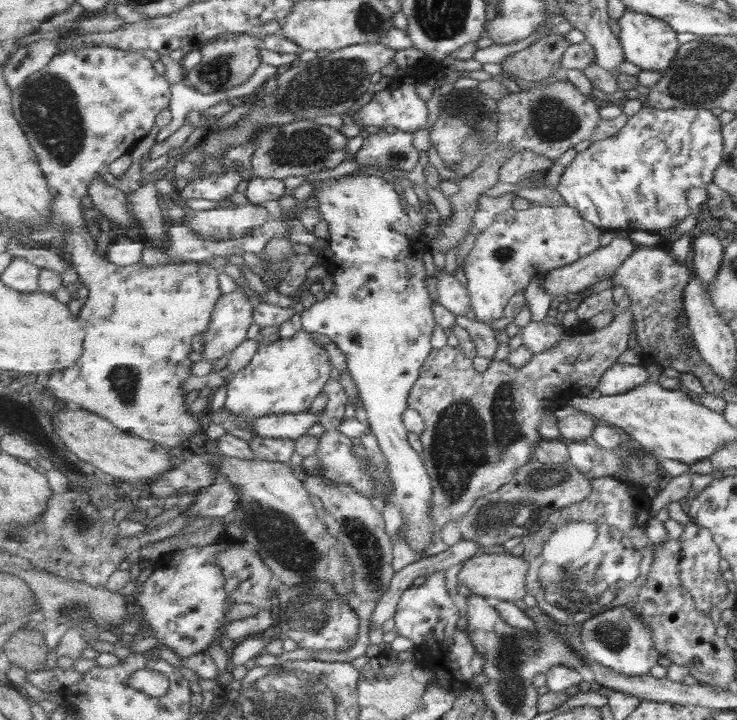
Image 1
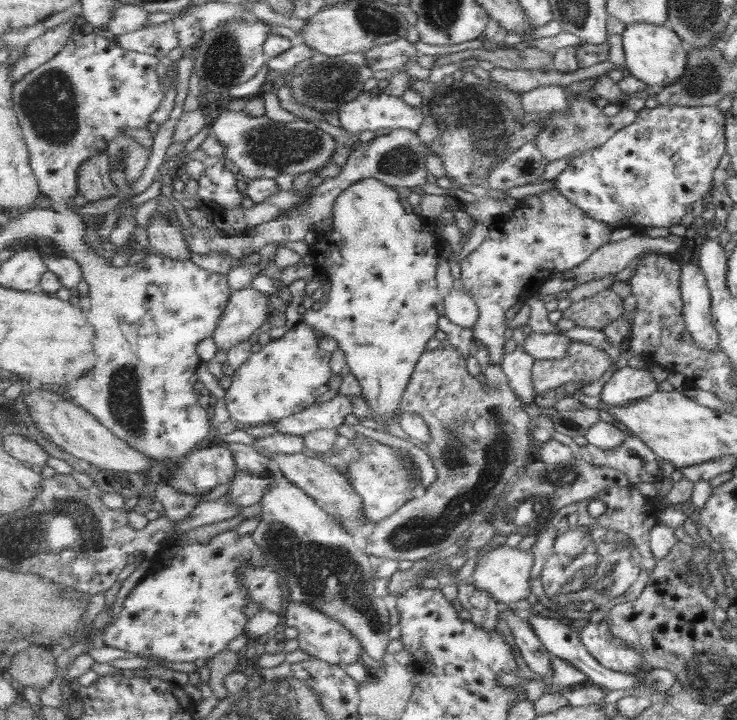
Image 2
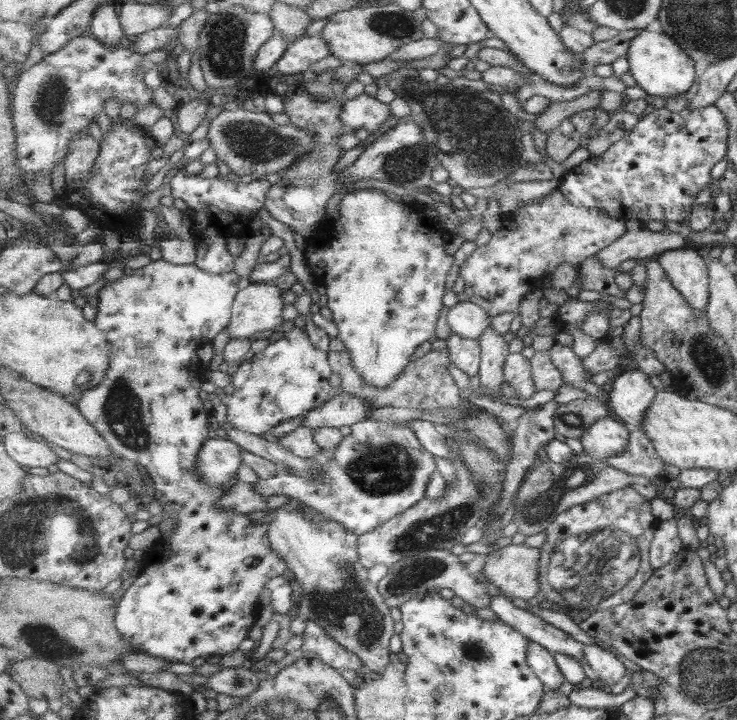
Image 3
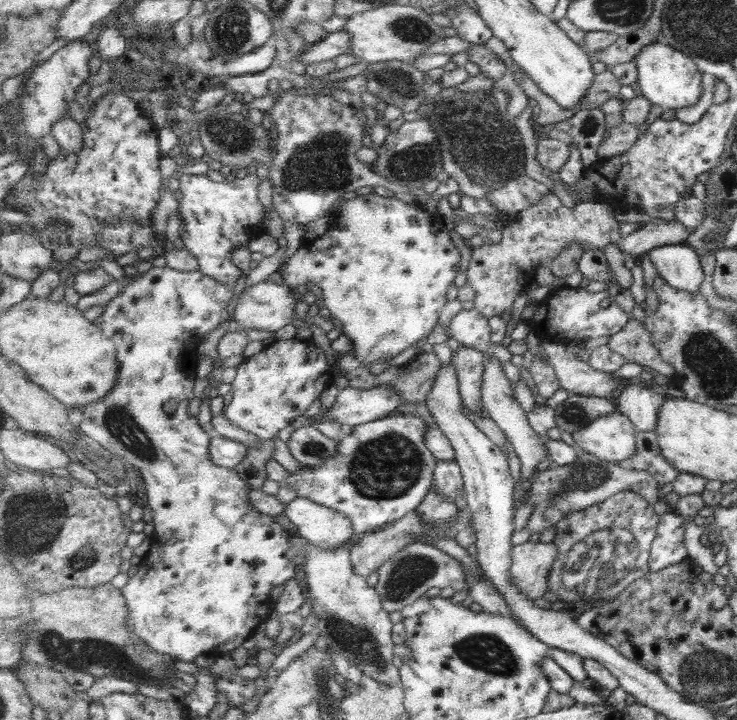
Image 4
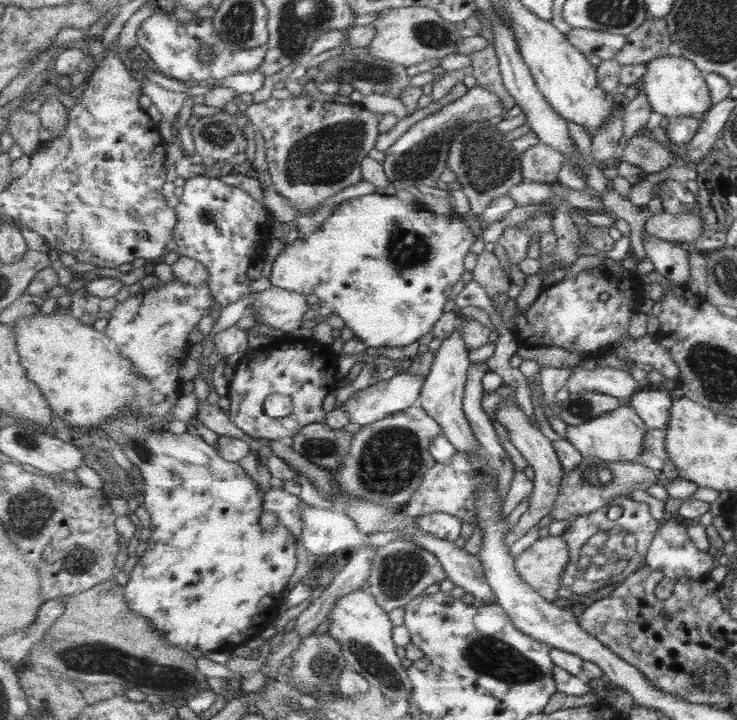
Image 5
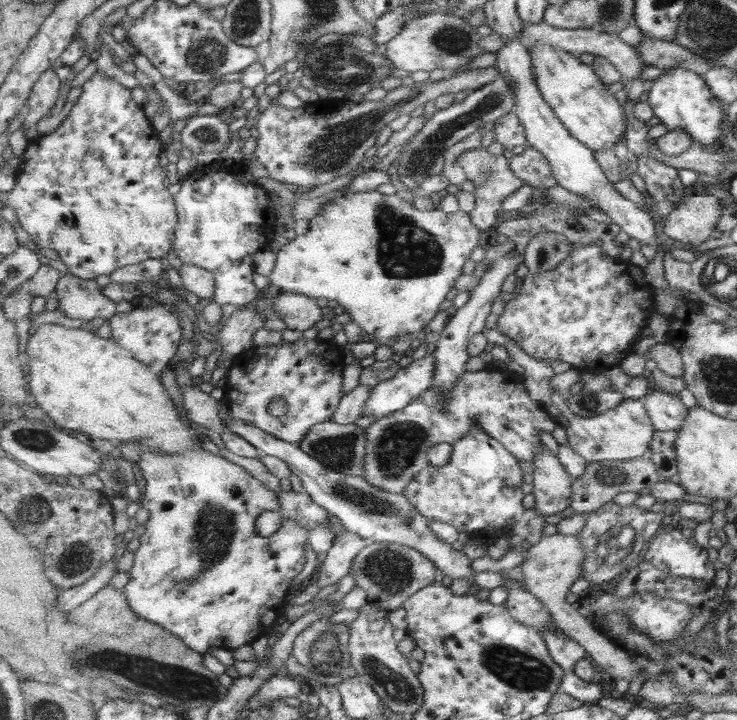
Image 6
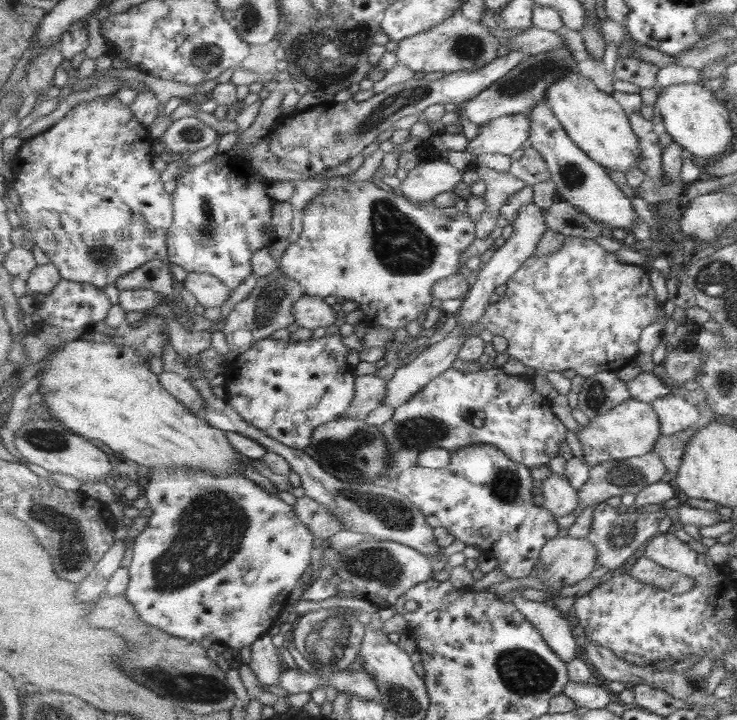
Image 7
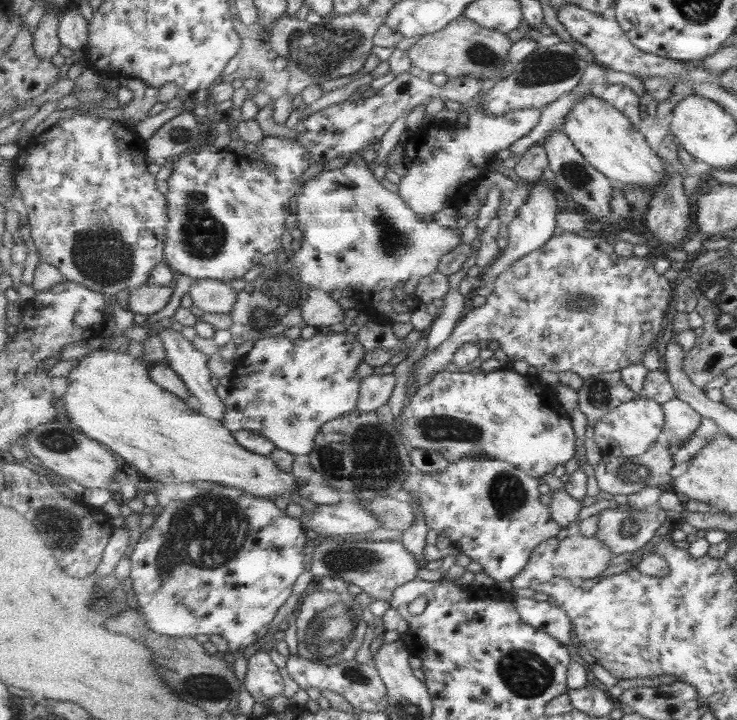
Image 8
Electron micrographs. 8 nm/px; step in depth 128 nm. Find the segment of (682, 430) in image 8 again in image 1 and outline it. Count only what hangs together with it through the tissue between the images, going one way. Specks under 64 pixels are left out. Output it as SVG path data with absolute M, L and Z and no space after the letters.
M615 363L604 372L597 388L603 395L615 396L643 386L649 379L650 372L643 363L638 365Z

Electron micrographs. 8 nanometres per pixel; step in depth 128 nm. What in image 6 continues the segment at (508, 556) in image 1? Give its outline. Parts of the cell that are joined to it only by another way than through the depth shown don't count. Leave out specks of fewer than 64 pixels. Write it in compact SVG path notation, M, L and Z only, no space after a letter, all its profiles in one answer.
M557 532L554 535L544 536L539 544L528 549L525 561L521 565L525 586L529 592L546 603L546 607L556 620L556 626L566 636L581 644L595 665L601 667L615 680L623 679L630 682L642 671L642 666L640 667L633 658L629 658L627 652L623 652L603 636L603 633L595 628L587 614L581 613L565 600L571 586L575 584L575 580L583 574L585 557L584 548L577 535L569 536Z

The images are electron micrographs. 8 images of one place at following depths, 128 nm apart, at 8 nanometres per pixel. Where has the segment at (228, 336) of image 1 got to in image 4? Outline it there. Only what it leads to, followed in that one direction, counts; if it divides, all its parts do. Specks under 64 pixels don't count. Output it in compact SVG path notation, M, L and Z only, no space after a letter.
M263 281L239 292L234 304L239 330L255 328L273 334L293 322L297 298L287 286Z

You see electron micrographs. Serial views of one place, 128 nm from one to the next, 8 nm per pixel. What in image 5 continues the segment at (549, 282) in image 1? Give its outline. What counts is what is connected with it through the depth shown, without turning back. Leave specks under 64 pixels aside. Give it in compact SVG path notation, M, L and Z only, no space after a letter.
M695 207L691 214L669 215L664 211L653 214L646 221L644 233L657 236L670 244L695 243L701 233L699 210Z

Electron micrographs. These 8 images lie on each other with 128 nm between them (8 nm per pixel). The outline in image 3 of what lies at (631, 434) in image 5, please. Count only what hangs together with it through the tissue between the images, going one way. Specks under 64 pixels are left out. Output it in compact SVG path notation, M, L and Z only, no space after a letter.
M607 416L592 424L579 440L584 452L605 461L610 456L623 454L629 445L629 438L627 425Z

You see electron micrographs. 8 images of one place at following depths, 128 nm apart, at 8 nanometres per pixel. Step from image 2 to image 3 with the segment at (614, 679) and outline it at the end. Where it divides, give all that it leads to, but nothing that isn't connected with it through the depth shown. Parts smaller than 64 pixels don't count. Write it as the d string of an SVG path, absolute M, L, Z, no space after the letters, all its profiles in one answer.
M501 594L491 599L490 608L501 621L521 632L531 642L541 644L553 654L567 654L577 658L590 672L585 661L585 644L573 640L567 632L555 628L553 622L548 624L530 611L518 608Z

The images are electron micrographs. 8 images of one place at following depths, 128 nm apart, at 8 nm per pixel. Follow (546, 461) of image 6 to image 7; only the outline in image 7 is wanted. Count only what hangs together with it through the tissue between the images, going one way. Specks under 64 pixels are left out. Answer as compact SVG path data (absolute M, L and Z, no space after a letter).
M552 472L545 480L542 481L543 505L549 509L556 518L571 514L580 504L578 490L573 488L565 474L559 475Z

